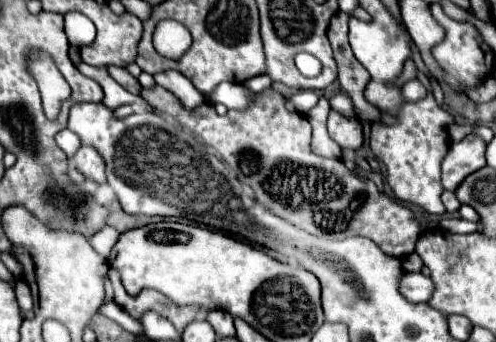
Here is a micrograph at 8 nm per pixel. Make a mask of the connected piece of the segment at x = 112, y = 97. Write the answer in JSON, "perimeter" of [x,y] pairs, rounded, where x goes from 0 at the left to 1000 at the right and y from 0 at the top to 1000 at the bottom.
{"perimeter":[[[169,181],[153,187],[153,199],[157,199],[169,222],[190,228],[190,234],[206,251],[206,263],[210,263],[210,292],[206,292],[206,304],[214,304],[214,316],[230,322],[230,316],[238,316],[238,310],[246,310],[246,304],[272,304],[278,316],[278,327],[313,325],[280,278],[262,275],[262,269],[254,269],[242,246],[234,246],[234,240],[218,222],[214,199],[190,199],[190,193],[177,193],[177,187],[169,187]]]}

